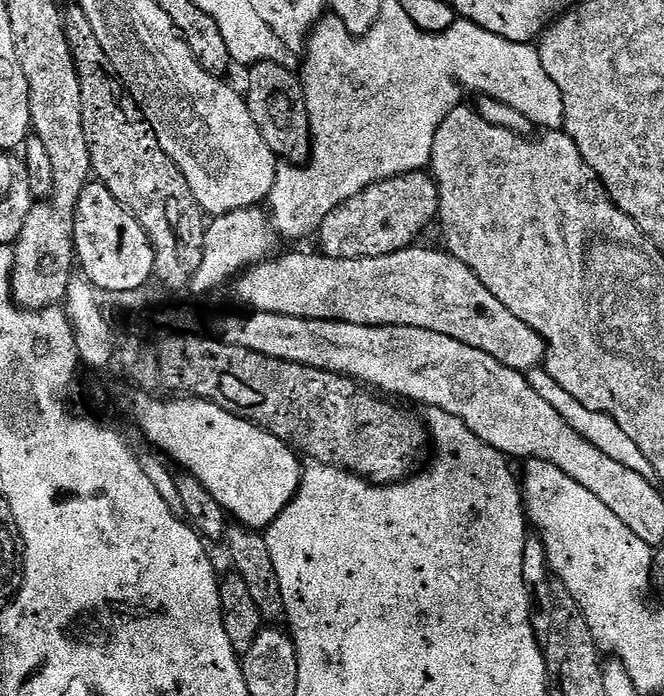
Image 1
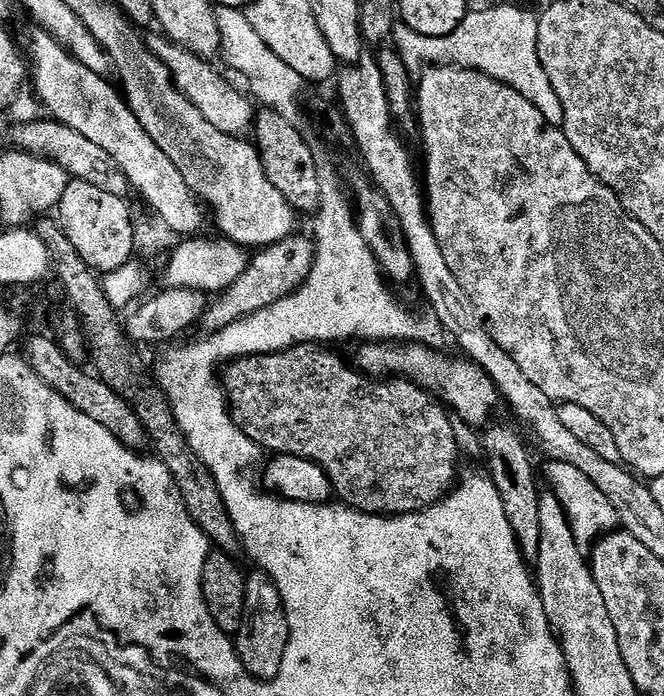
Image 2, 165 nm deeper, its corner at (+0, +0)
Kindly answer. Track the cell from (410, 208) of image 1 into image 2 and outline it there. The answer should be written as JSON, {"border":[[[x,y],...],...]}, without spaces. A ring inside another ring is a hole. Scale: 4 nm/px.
{"border":[[[299,234],[287,236],[282,242],[259,249],[249,259],[246,270],[242,270],[240,277],[207,305],[204,315],[199,320],[199,327],[204,327],[203,331],[208,334],[216,332],[235,320],[246,318],[258,310],[265,310],[274,302],[286,298],[304,283],[310,274],[315,260],[315,250],[313,241],[307,235],[304,237]]]}

